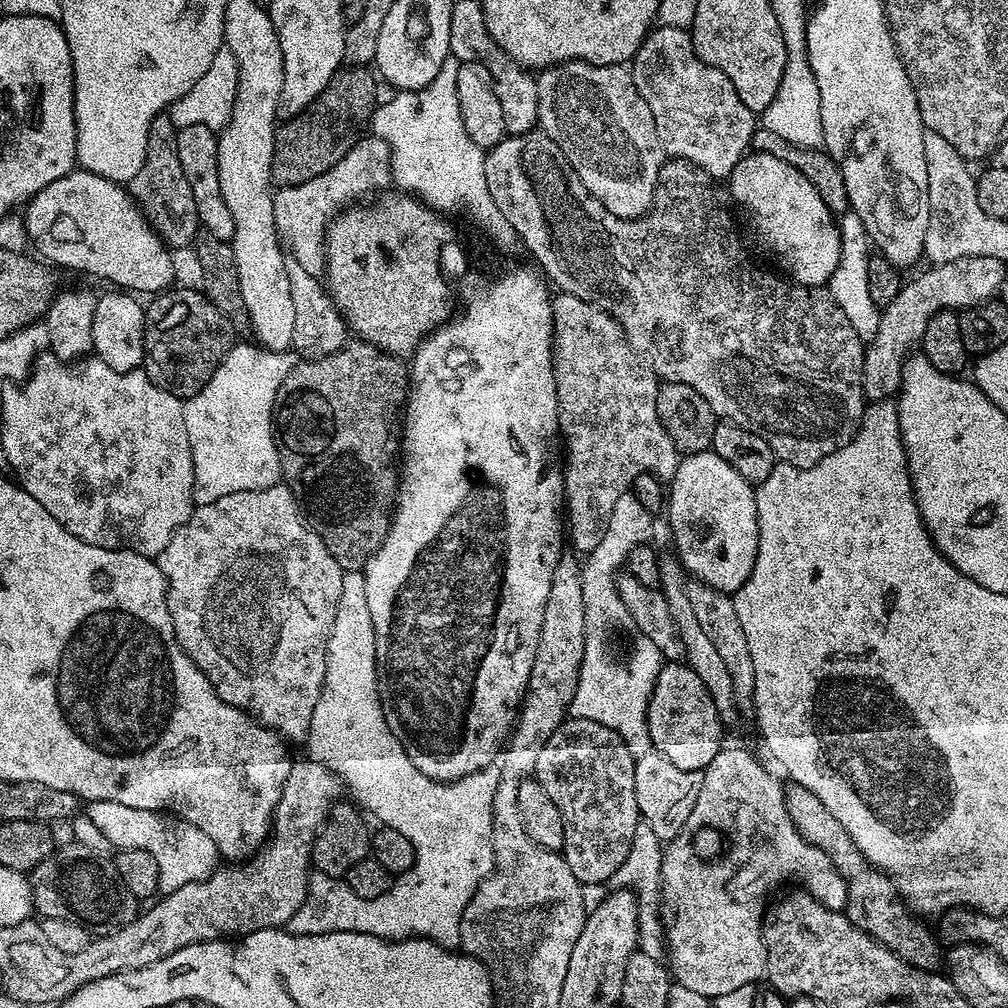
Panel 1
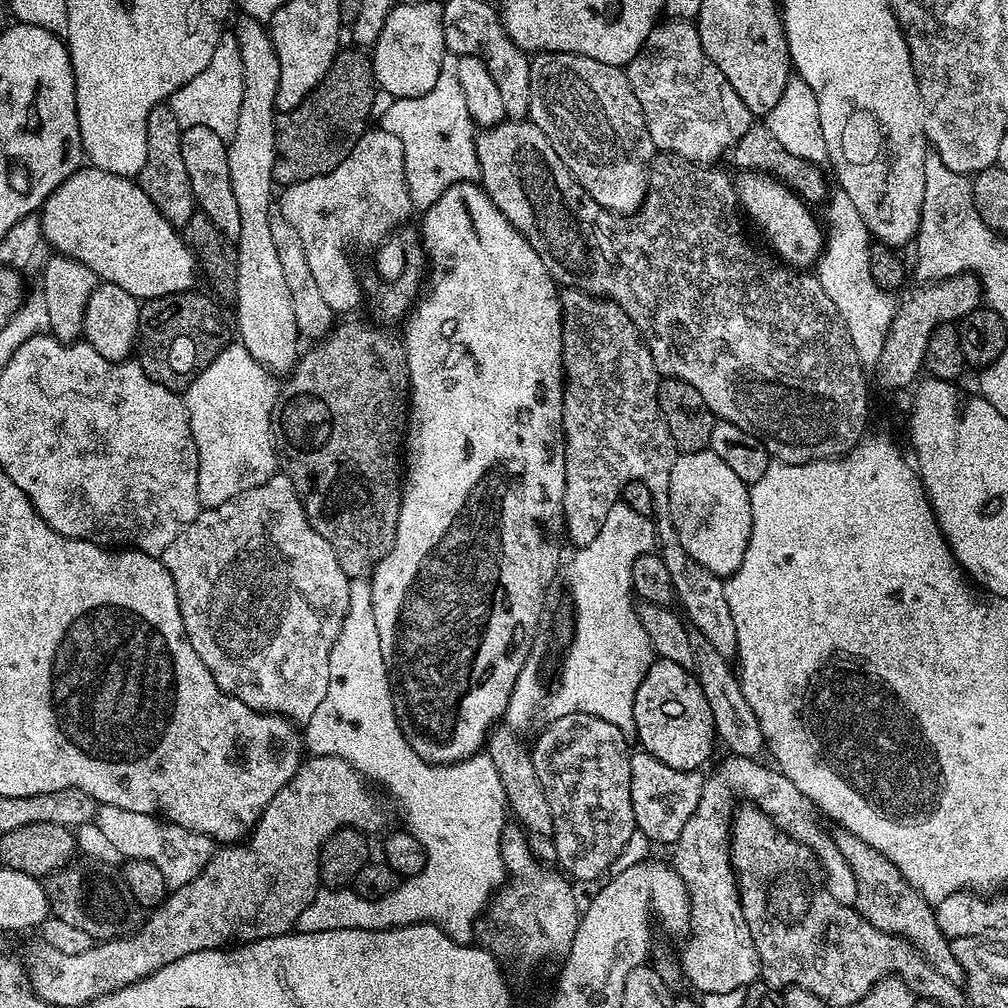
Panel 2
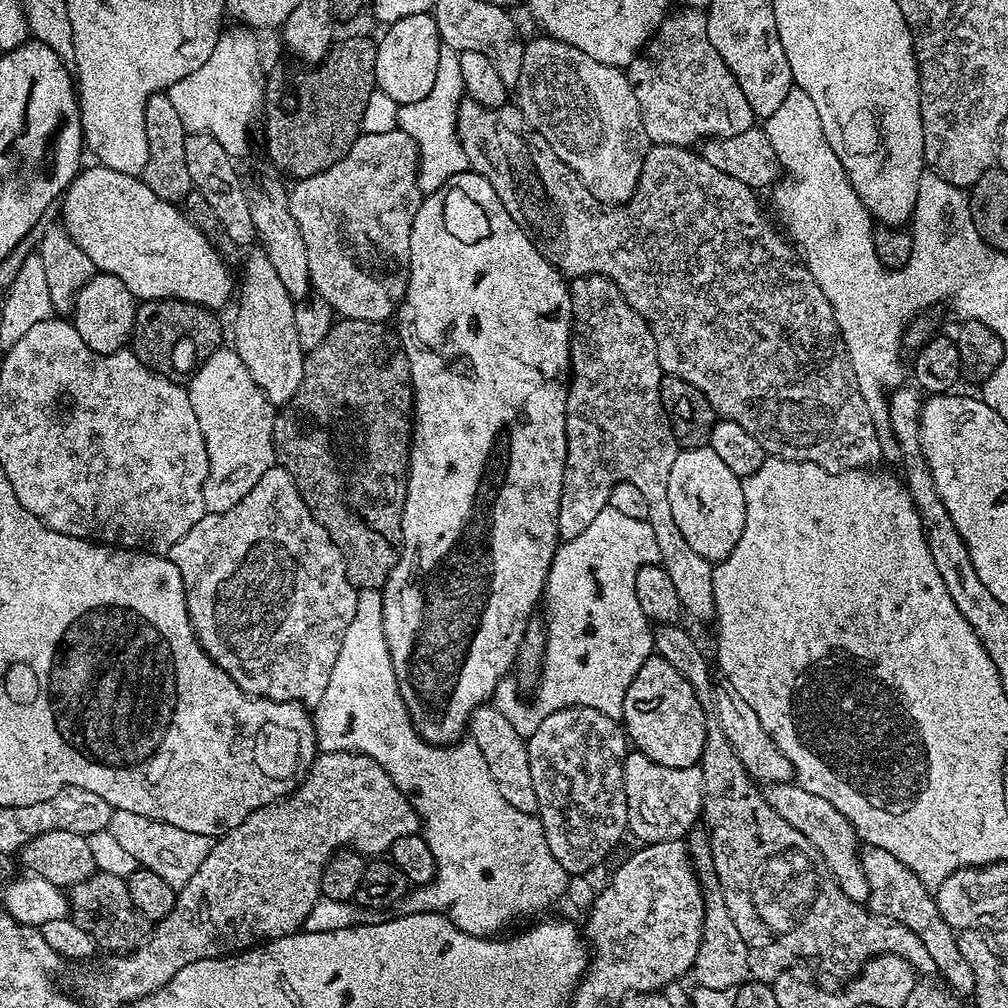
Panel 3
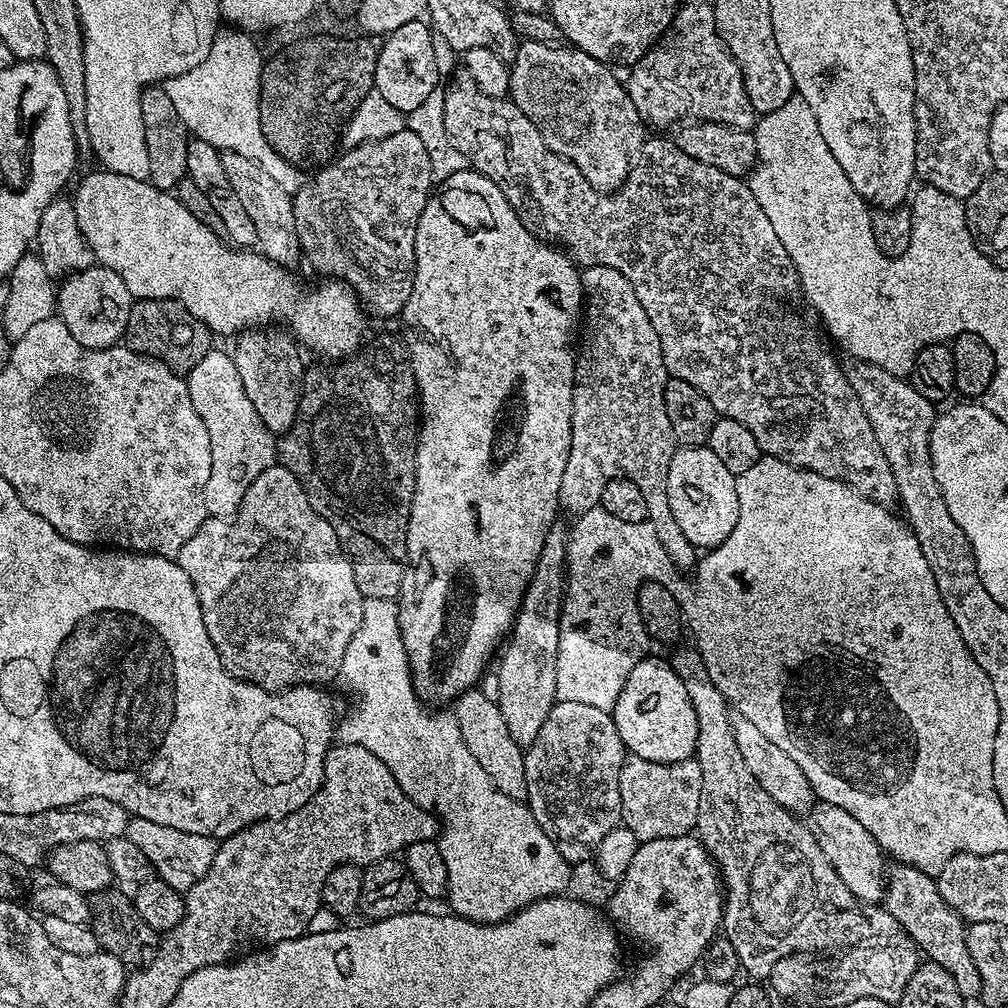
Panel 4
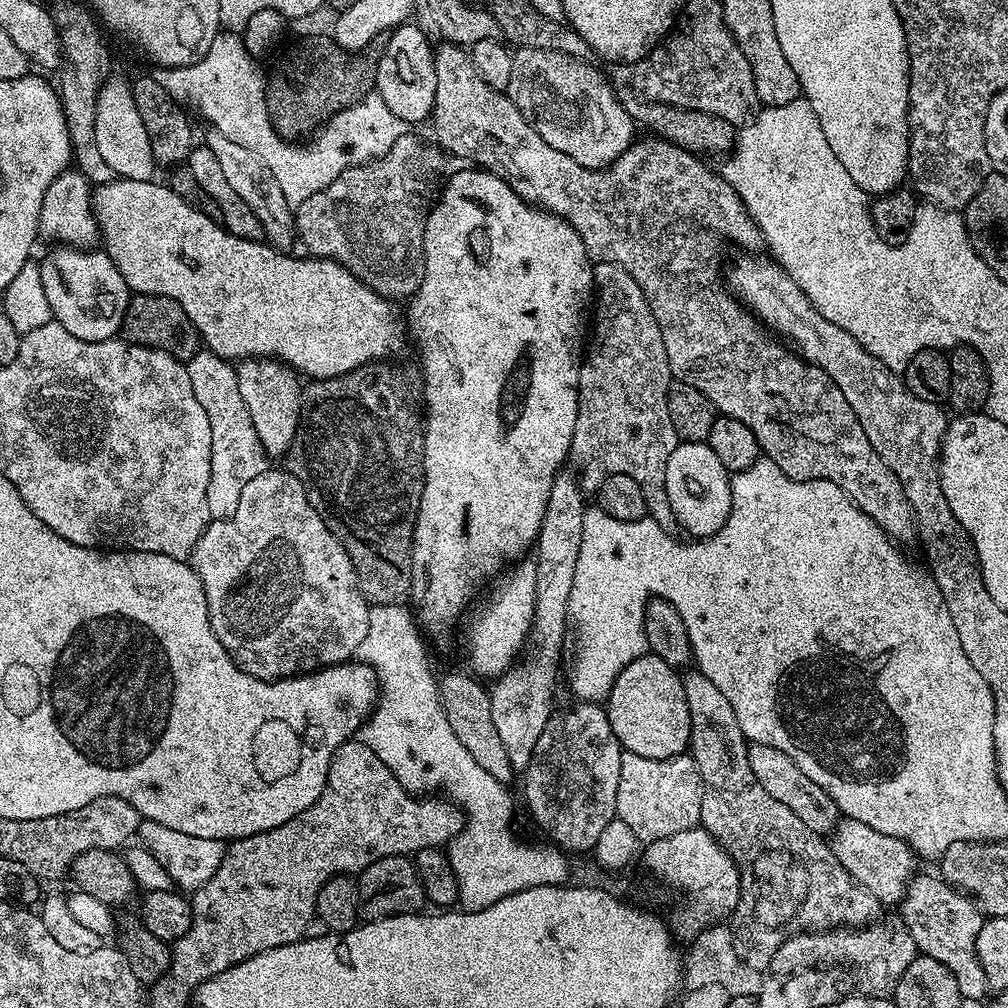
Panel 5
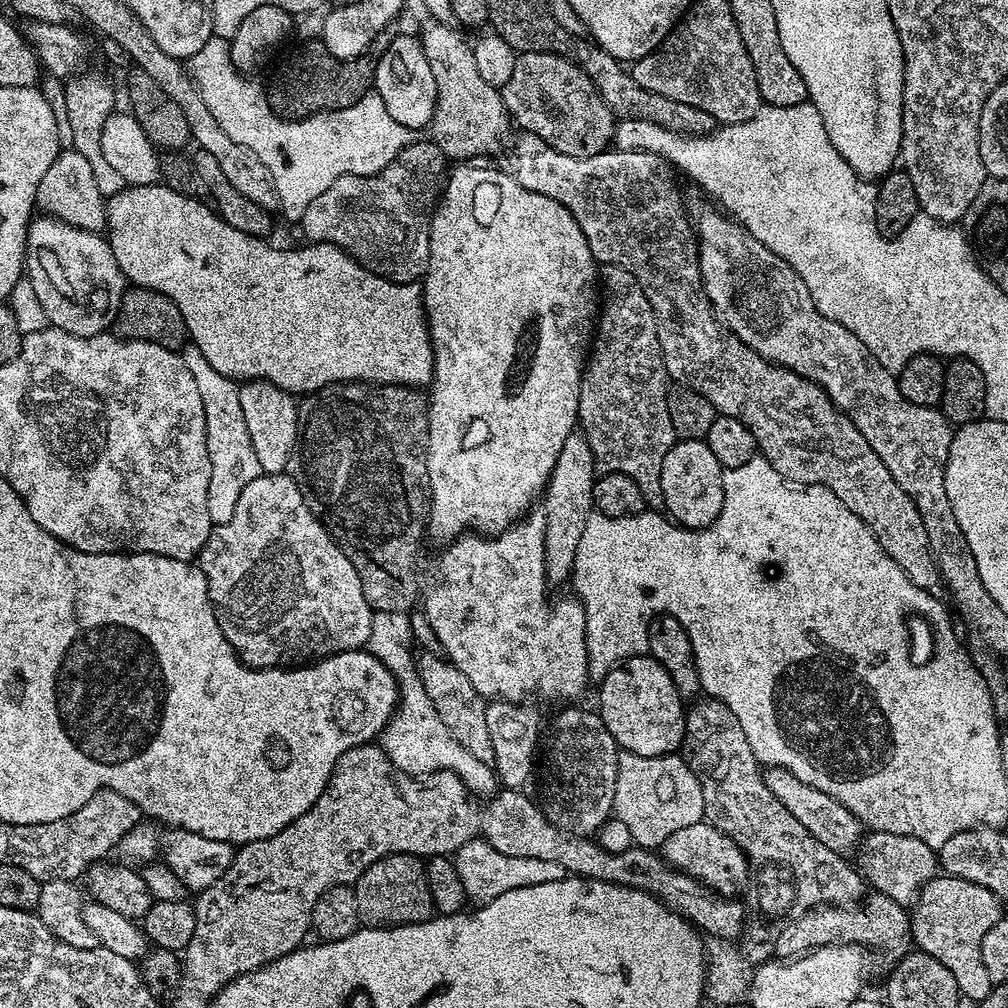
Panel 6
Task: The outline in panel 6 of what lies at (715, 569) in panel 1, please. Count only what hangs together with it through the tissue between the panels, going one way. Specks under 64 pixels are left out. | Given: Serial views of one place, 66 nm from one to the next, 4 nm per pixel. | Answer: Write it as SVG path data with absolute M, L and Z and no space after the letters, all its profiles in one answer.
M680 440L662 461L662 498L667 515L682 528L709 528L724 501L724 469L704 440Z

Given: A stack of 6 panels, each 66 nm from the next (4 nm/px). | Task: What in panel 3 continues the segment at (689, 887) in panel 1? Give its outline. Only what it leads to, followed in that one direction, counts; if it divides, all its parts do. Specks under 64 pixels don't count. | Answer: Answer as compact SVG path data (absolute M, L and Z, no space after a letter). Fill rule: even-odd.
M795 782L769 784L766 792L770 806L774 806L774 810L778 810L778 814L782 814L782 818L786 818L794 830L802 830L802 834L810 837L815 848L824 855L824 861L832 869L832 875L842 892L851 901L864 904L869 898L869 883L866 882L866 874L862 874L856 831L846 814L842 814L842 810L834 810L827 796L814 794ZM697 826L688 833L686 843L688 854L692 857L692 866L696 870L704 893L704 929L694 965L695 983L717 990L739 986L750 976L748 947L746 942L742 942L742 934L738 934L738 926L734 926L734 918L730 914L730 910L726 910L724 895L718 887L716 871L712 867L712 841L709 833L703 827Z

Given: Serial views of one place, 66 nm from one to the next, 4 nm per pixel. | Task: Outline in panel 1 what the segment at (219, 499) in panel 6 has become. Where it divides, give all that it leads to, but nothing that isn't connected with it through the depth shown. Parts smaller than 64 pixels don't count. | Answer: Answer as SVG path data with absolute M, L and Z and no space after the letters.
M236 342L202 390L184 400L186 434L190 438L190 454L194 458L192 499L197 505L218 502L218 498L226 498L226 494L238 494L242 490L266 490L281 483L280 449L276 446L272 411L286 374L290 374L297 363L295 351L270 352L252 342Z

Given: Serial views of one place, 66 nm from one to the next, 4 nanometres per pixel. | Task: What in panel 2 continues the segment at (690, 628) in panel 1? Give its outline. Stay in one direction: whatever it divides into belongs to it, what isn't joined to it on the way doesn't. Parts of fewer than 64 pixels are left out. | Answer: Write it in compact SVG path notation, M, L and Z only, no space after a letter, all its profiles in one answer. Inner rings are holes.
M692 630L689 631L691 646L695 650L695 675L699 684L702 686L702 692L706 695L706 702L710 705L710 712L714 717L714 724L717 739L728 748L731 755L748 757L755 759L760 756L760 752L766 746L761 726L758 724L757 716L750 704L742 694L741 684L737 673L729 659L721 656L707 642L702 633ZM732 665L732 668L731 666Z

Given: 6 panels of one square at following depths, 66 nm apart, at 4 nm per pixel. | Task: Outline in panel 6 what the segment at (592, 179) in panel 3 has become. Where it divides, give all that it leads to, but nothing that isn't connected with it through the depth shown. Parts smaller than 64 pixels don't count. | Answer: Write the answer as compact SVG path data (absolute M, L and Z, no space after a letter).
M549 52L519 53L502 97L517 128L544 140L562 154L593 156L612 144L617 121L596 93L594 82L569 57Z

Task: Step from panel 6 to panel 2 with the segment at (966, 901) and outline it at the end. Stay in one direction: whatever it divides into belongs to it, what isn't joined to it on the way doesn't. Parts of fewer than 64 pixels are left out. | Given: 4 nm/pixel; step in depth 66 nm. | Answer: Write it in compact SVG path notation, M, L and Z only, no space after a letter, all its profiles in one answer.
M833 827L831 834L842 853L842 858L846 858L847 865L853 871L854 881L857 883L855 909L860 916L866 918L870 926L878 930L886 930L886 934L900 936L906 942L913 944L924 955L926 962L930 962L930 966L938 970L938 974L945 976L949 982L963 985L964 971L962 966L958 966L958 958L954 958L946 934L938 930L935 907L928 903L921 892L914 890L910 882L906 882L902 870L898 870L898 866L894 866L894 862L886 858L886 854L878 854L874 846L866 846L862 838L850 834L842 827Z

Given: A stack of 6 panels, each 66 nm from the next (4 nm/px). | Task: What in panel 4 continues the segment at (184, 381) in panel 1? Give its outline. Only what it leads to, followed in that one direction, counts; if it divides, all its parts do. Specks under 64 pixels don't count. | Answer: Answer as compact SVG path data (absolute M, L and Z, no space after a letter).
M136 300L122 340L131 352L161 360L170 366L170 370L181 374L187 374L191 368L198 366L198 362L202 362L202 358L206 358L206 354L214 348L214 333L177 300Z

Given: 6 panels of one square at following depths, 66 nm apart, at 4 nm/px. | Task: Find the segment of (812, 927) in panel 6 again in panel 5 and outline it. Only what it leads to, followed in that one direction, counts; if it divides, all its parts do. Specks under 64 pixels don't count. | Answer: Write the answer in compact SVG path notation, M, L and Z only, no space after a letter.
M892 914L892 917L887 920L887 918L881 919L879 922L872 922L867 925L868 932L856 932L853 936L847 936L844 933L844 930L805 930L802 932L797 932L795 934L789 935L787 939L785 939L784 943L781 944L780 949L776 951L774 957L774 968L777 968L777 973L780 974L792 974L795 973L797 970L808 970L811 969L813 966L824 966L824 964L828 960L828 956L832 960L841 960L844 964L849 964L850 967L856 971L856 980L860 983L859 991L866 996L875 996L877 998L888 998L893 995L896 991L896 983L898 982L898 978L902 978L902 974L906 970L906 966L910 966L910 962L914 962L914 958L918 954L918 949L916 943L914 942L914 938L910 938L910 934L906 930L906 926L904 925L903 920L900 919L899 915Z

